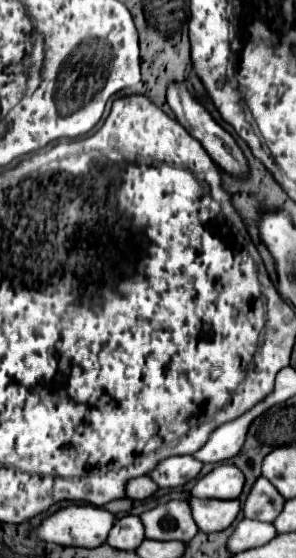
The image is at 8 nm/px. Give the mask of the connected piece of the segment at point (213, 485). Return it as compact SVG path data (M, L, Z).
M222 464L216 466L206 476L198 478L194 488L190 490L196 498L218 498L218 500L230 500L238 498L244 488L244 476L236 466Z

